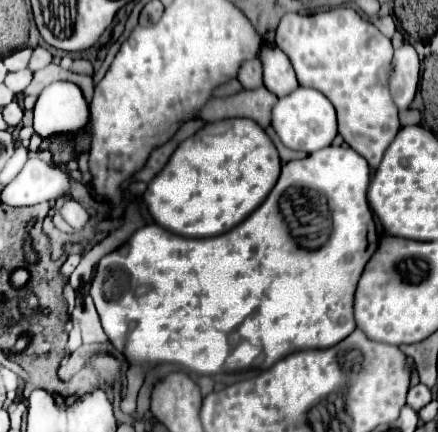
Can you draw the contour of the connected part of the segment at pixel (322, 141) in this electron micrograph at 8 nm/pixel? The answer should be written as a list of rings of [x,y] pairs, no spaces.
[[[298,87],[286,97],[280,97],[278,103],[272,109],[272,127],[280,141],[294,151],[314,153],[318,149],[324,149],[332,143],[336,137],[336,111],[332,103],[316,89],[310,87]]]

